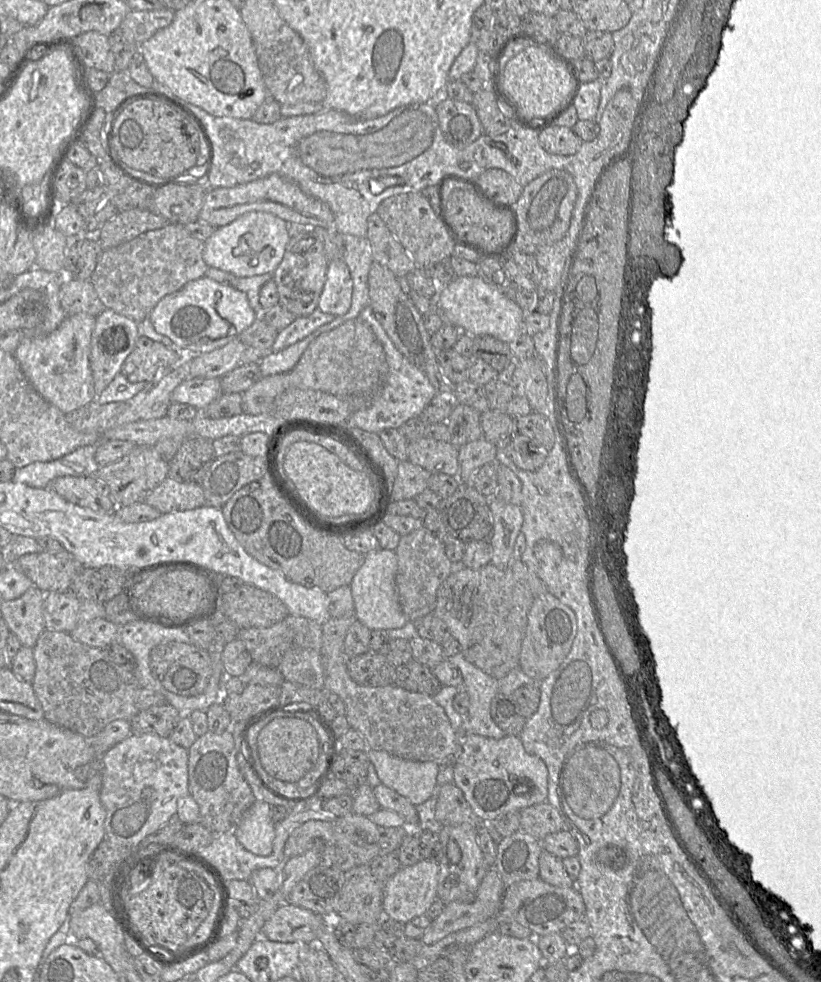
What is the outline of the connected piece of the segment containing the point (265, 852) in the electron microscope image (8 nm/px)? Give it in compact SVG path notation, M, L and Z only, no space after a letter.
M255 801L234 829L237 841L246 850L258 856L268 856L272 852L275 823L270 810L268 803Z

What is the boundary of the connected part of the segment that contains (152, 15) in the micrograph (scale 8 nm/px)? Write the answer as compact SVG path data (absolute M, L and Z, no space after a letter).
M163 7L153 11L130 11L120 24L119 28L124 35L136 44L150 39L158 30L170 25L174 19L175 11Z

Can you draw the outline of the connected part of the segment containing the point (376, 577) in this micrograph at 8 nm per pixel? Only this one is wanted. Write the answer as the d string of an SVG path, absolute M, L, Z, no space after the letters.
M379 548L365 554L362 566L352 579L350 589L354 600L355 617L371 631L398 629L408 622L398 601L396 571L396 552Z

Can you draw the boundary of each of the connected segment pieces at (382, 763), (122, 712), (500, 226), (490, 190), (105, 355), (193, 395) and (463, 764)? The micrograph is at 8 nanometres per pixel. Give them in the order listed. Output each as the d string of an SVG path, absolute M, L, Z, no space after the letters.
M367 749L381 783L407 798L413 805L425 802L437 790L439 763L435 761L411 761L393 756L386 751Z
M45 629L33 647L35 675L31 682L35 696L41 704L44 718L83 737L93 737L114 720L131 719L140 711L136 707L141 687L133 671L114 663L105 649L90 647L76 641L69 633Z
M448 180L442 189L442 198L448 222L460 237L479 244L486 249L495 249L509 239L513 222L509 212L483 201L467 184L460 180Z
M498 168L484 171L476 180L489 196L500 202L515 205L522 192L522 186Z
M105 309L96 317L89 354L96 397L102 393L113 378L121 371L125 359L134 349L139 336L137 322L111 309Z
M189 377L171 394L171 403L188 404L199 412L223 394L219 378Z
M463 733L459 752L453 760L453 780L482 823L491 823L506 813L519 812L545 802L548 796L547 767L541 758L526 752L519 736L494 739L475 733Z

